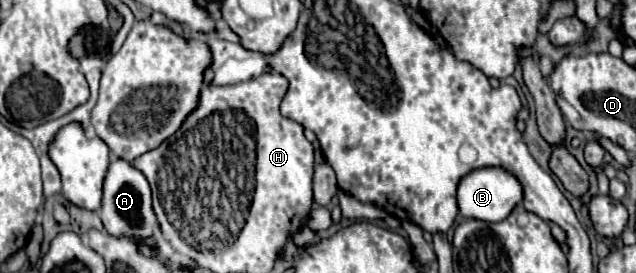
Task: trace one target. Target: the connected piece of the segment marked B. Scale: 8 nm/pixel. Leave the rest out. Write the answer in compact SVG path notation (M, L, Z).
M500 167L474 169L468 175L464 175L458 183L458 209L460 215L468 219L484 219L484 221L506 219L520 199L522 199L522 185L512 173Z

